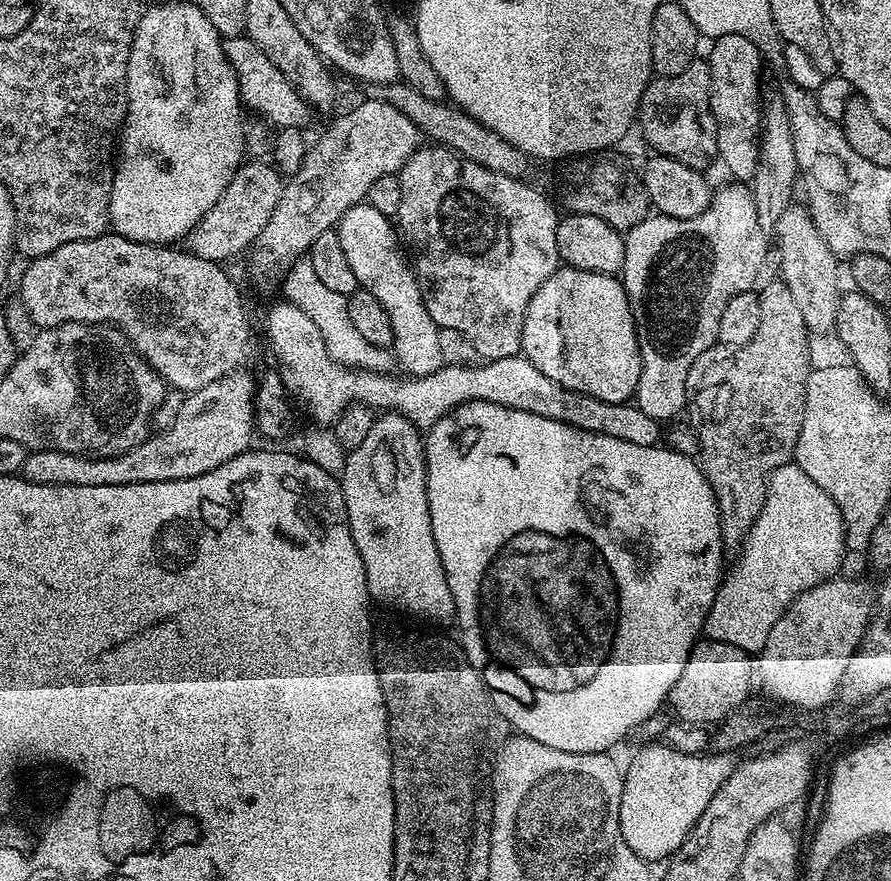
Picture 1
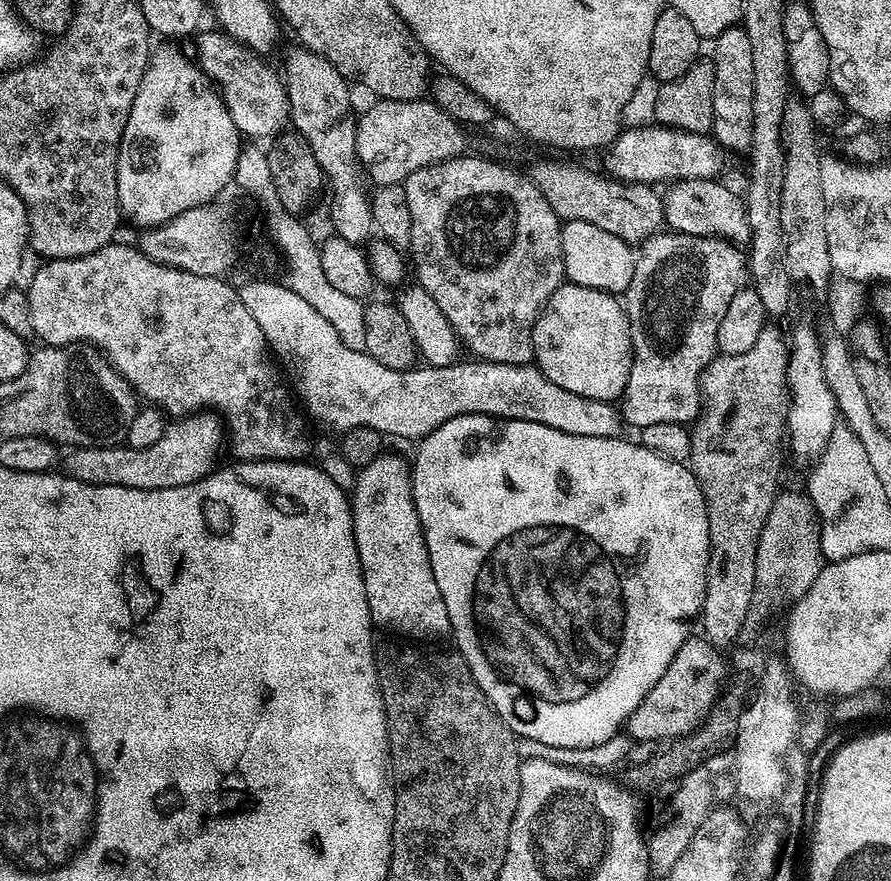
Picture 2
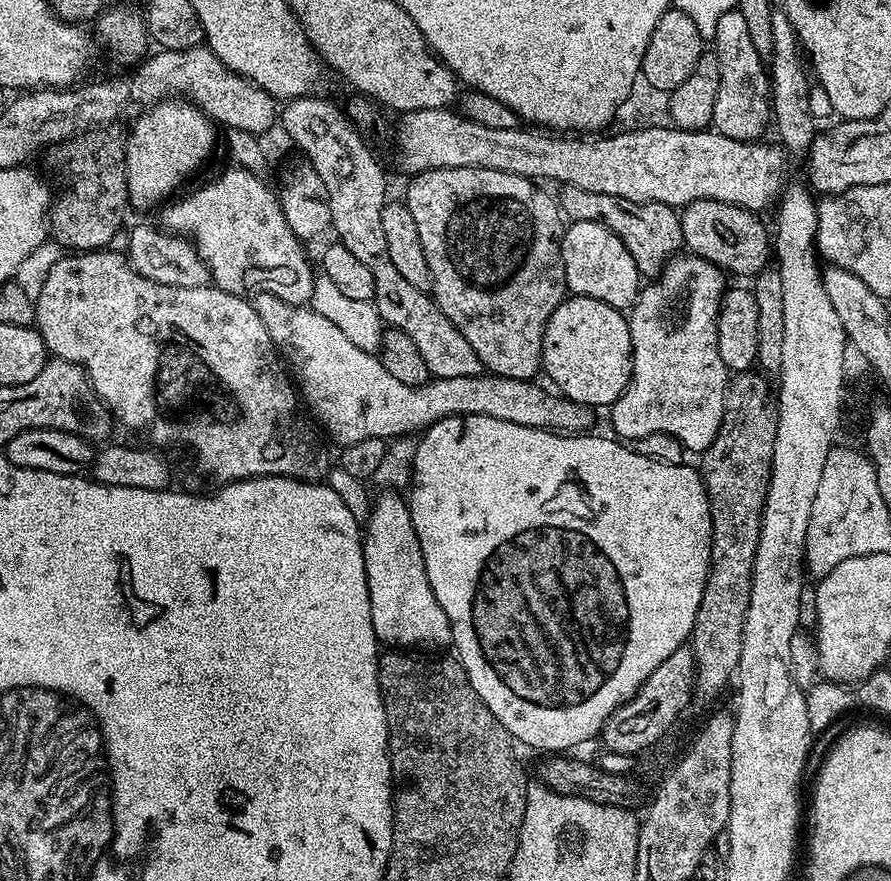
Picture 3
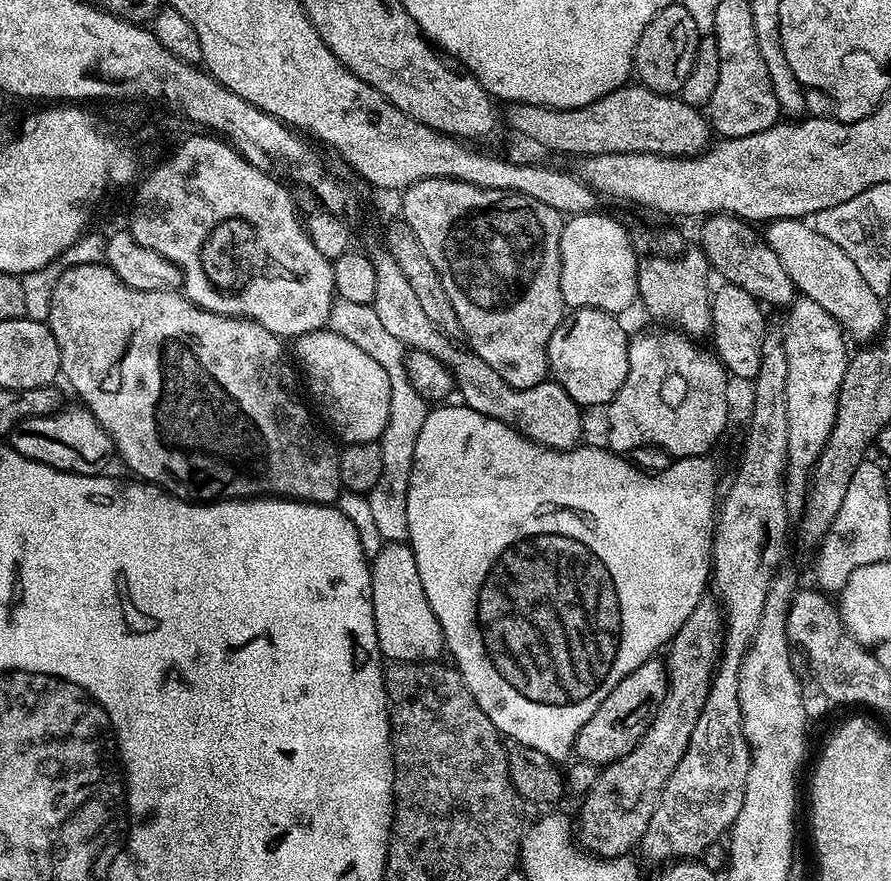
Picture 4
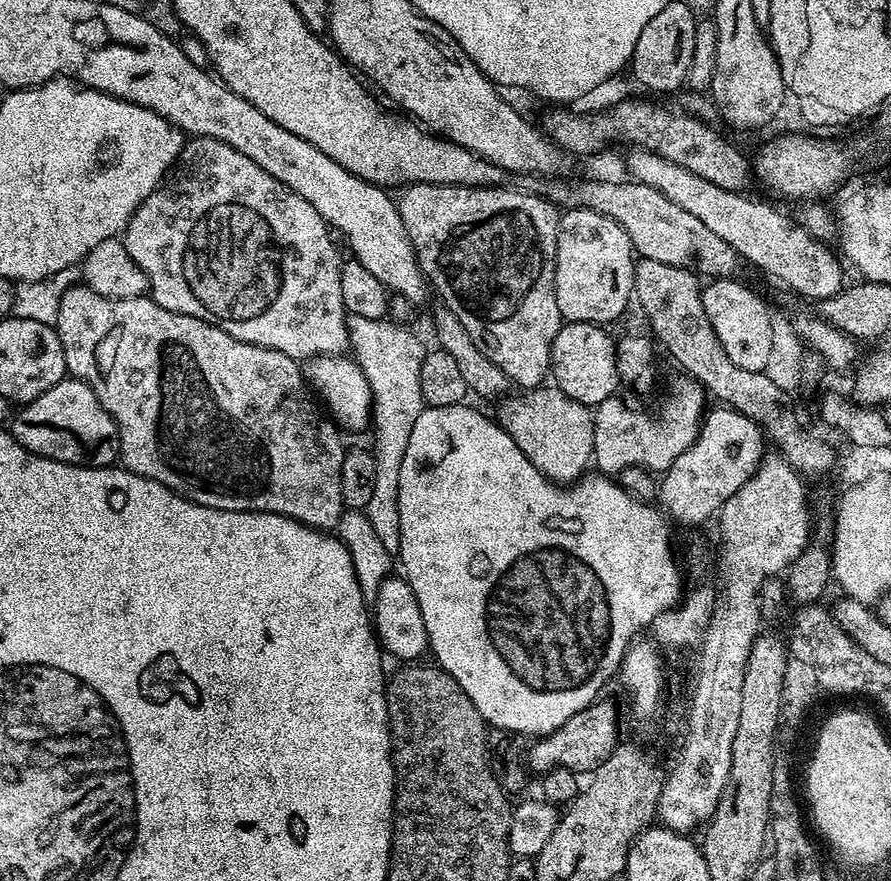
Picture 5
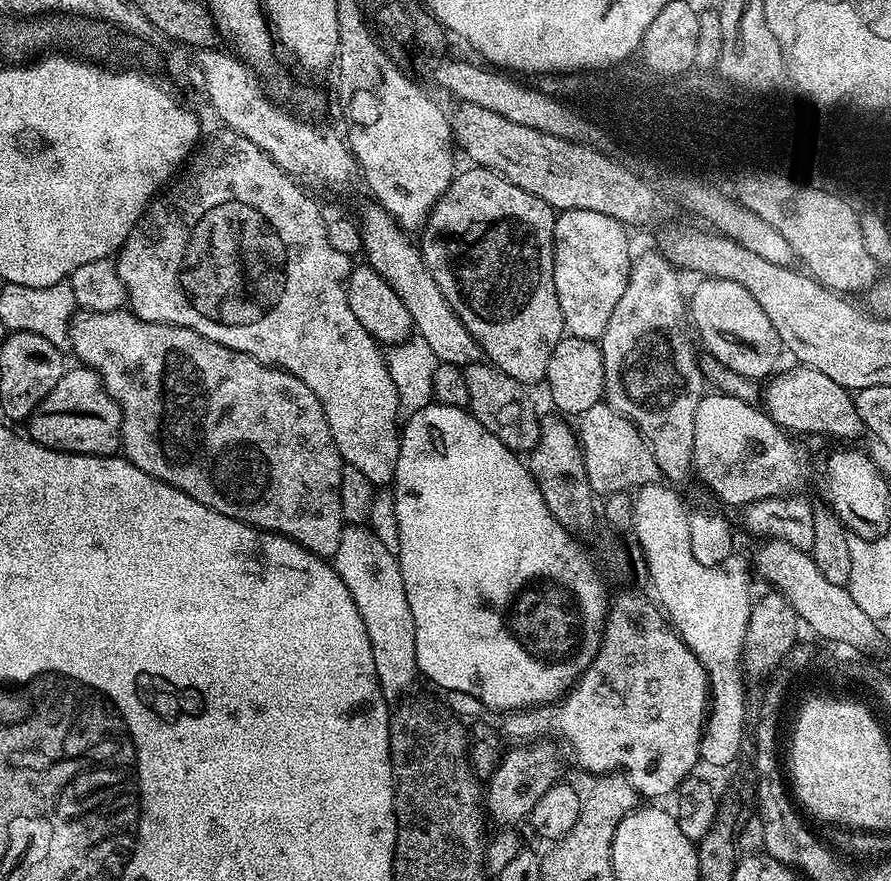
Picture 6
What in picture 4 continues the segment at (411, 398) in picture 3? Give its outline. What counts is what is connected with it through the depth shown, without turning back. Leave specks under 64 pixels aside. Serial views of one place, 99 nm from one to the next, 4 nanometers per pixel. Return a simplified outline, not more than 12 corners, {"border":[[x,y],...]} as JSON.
{"border":[[331,330],[294,340],[311,403],[344,444],[379,441],[394,389]]}

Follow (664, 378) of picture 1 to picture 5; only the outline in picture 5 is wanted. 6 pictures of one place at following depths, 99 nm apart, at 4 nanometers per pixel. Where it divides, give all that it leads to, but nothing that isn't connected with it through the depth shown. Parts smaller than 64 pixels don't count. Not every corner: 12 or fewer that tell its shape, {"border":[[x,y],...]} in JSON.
{"border":[[680,374],[660,417],[595,405],[601,473],[663,474],[696,441],[704,387]]}

